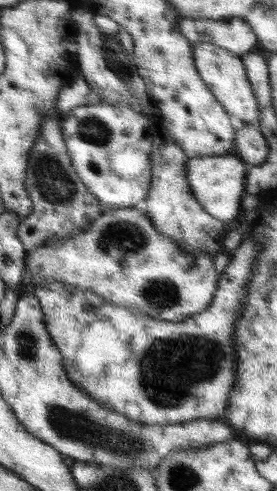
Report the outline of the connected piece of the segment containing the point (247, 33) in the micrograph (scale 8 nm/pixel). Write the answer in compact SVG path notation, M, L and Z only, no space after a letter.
M180 16L178 29L193 44L216 44L238 55L250 53L259 43L250 24L242 18L208 20Z

